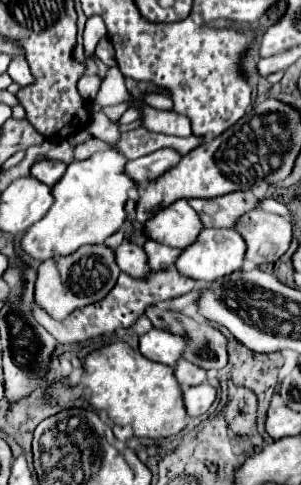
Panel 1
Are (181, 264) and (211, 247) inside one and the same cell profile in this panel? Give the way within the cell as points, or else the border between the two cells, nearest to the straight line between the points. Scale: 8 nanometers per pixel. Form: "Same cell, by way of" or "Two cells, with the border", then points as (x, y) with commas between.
Same cell, by way of (206, 264)

